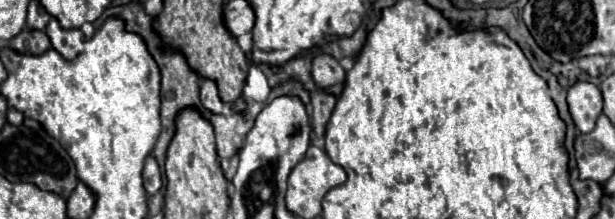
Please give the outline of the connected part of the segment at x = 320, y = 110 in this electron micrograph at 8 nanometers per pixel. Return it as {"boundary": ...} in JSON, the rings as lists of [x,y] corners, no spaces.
{"boundary":[[[316,90],[312,92],[312,100],[310,100],[310,124],[312,124],[312,134],[314,136],[324,136],[326,132],[326,124],[334,112],[336,106],[336,96],[324,92],[324,90]]]}

